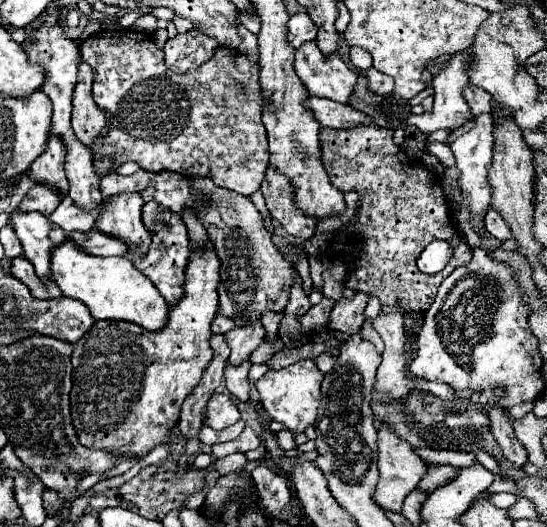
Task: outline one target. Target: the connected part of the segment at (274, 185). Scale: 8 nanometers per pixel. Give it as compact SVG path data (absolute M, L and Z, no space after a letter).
M268 167L264 181L262 181L262 195L266 199L266 207L270 215L294 237L298 239L308 239L314 233L316 219L310 215L302 215L298 209L294 209L294 193L290 189L288 179L280 175L276 169Z

